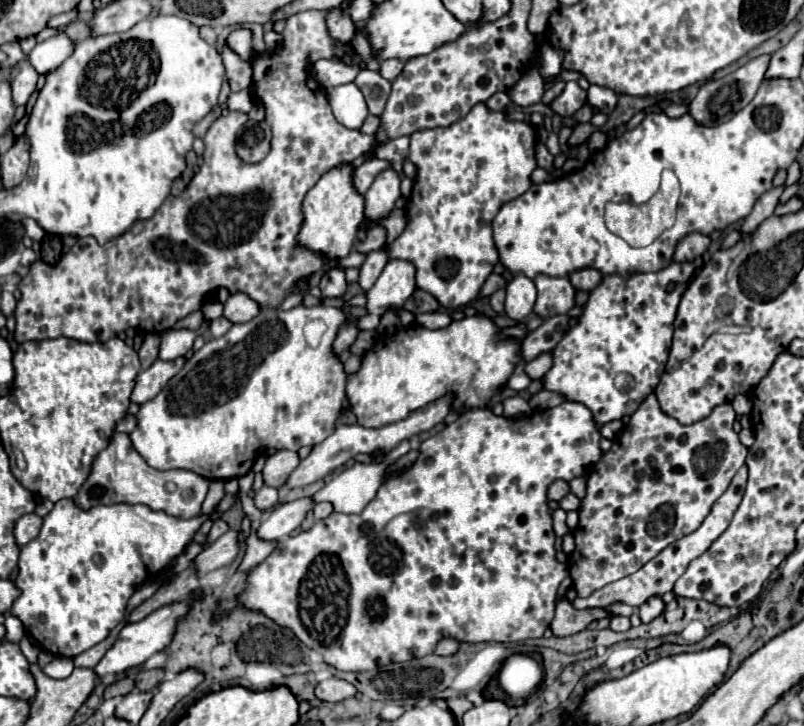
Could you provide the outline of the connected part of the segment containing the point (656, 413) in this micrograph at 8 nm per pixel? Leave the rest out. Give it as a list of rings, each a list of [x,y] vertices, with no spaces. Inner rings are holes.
[[[653,394],[643,400],[639,410],[631,416],[631,426],[613,440],[609,452],[605,452],[587,474],[587,494],[579,508],[579,530],[573,532],[575,550],[567,560],[569,576],[579,598],[587,598],[595,590],[637,572],[663,548],[701,526],[715,500],[727,490],[731,478],[747,458],[747,448],[733,430],[733,422],[735,410],[731,404],[715,406],[707,418],[685,426],[663,414]],[[697,468],[711,468],[711,476],[703,476]]]

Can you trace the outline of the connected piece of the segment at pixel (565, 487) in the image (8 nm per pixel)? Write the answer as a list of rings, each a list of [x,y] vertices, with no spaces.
[[[555,480],[555,482],[549,486],[549,490],[547,490],[547,498],[559,502],[567,492],[569,492],[569,484],[567,484],[565,480]]]

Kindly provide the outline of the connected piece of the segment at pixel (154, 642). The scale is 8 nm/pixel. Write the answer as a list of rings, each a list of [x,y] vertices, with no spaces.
[[[187,600],[183,602],[177,602],[177,604],[169,604],[169,606],[163,606],[159,610],[155,610],[153,614],[149,614],[147,618],[135,622],[135,624],[125,624],[123,630],[119,632],[117,640],[113,642],[113,646],[105,652],[105,656],[99,660],[99,664],[93,668],[95,676],[101,680],[105,678],[107,674],[123,674],[125,670],[129,668],[135,668],[135,666],[141,666],[147,658],[151,658],[155,652],[161,652],[169,642],[171,642],[171,636],[175,632],[175,626],[177,626],[177,620],[183,618],[187,614],[189,606],[187,606]]]

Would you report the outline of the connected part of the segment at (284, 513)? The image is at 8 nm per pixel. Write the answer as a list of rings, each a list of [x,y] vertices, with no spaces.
[[[301,498],[295,502],[287,502],[271,510],[271,514],[257,528],[257,538],[279,542],[283,536],[289,536],[295,528],[301,526],[305,514],[313,508],[311,498]]]

